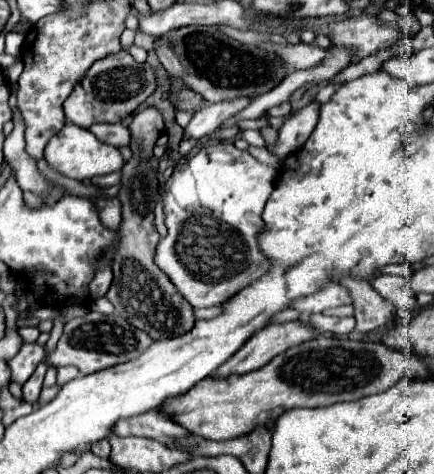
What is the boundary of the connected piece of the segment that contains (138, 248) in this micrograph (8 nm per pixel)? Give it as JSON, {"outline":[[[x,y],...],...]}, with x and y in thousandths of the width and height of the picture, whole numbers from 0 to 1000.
{"outline":[[[346,226],[309,247],[309,255],[300,259],[300,276],[300,314],[313,331],[300,335],[281,357],[281,399],[272,416],[281,424],[286,466],[272,487],[272,538],[258,555],[263,593],[244,627],[295,681],[336,698],[355,719],[378,719],[424,707],[447,690],[442,643],[410,618],[387,580],[355,555],[369,496],[355,475],[355,437],[364,424],[364,335],[350,335],[350,310],[378,276],[378,251],[359,230]]]}

